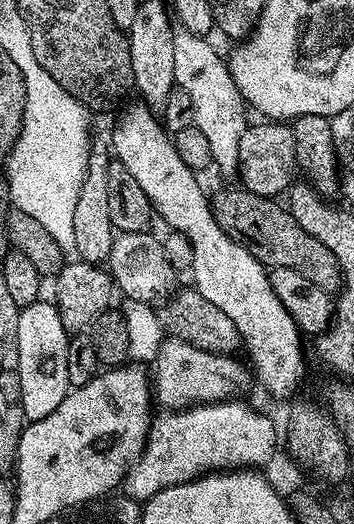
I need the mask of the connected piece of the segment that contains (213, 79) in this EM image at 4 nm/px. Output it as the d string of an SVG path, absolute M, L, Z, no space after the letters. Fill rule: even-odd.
M176 32L173 39L173 75L176 86L189 91L189 99L193 99L193 123L204 133L209 151L213 151L214 168L234 174L239 168L241 135L249 124L248 110L233 83L226 60L222 56L219 58L218 51L207 40L206 36L197 33Z

